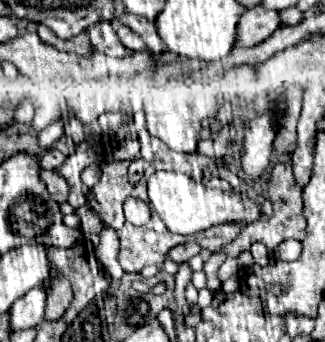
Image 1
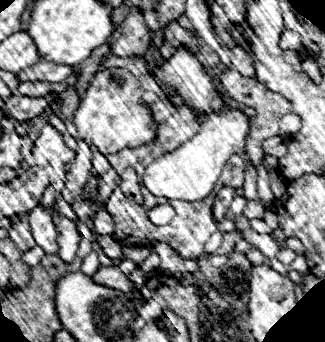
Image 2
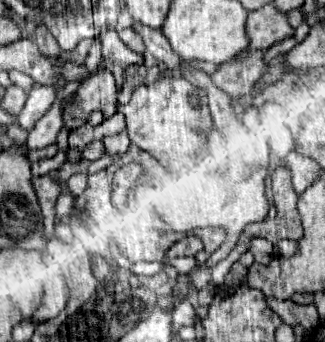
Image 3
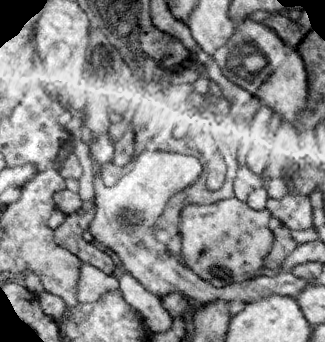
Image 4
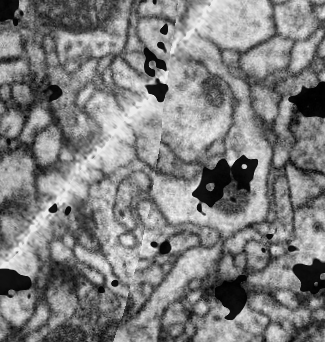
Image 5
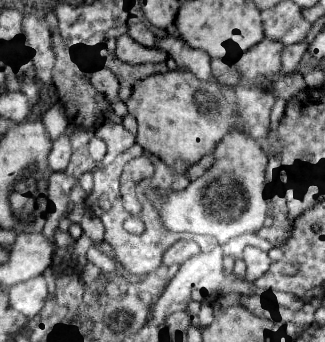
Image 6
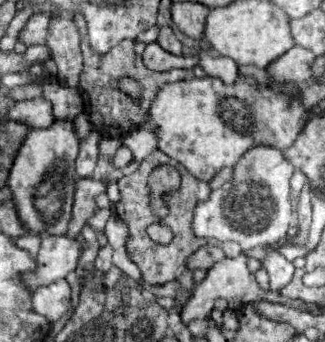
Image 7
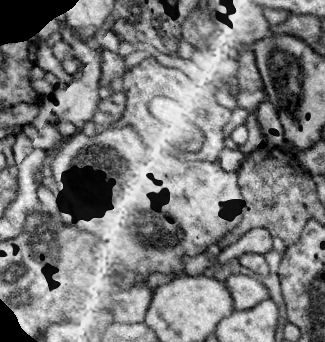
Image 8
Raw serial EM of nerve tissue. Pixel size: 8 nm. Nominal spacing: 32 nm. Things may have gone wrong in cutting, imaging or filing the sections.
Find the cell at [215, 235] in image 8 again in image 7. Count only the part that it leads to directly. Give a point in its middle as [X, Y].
[203, 124]

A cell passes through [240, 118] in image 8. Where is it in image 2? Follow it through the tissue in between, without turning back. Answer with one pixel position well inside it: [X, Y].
[100, 164]

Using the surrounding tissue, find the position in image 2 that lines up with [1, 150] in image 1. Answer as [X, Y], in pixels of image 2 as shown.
[47, 297]

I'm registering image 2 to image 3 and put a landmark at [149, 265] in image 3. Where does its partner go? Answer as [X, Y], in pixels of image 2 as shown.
[212, 240]

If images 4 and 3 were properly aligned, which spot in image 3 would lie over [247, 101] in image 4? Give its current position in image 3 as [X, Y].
[44, 188]

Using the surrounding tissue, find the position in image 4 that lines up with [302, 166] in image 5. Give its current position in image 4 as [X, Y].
[103, 291]

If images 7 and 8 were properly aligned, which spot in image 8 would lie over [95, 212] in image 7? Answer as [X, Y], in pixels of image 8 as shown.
[234, 76]

